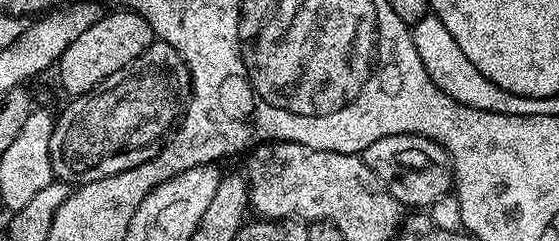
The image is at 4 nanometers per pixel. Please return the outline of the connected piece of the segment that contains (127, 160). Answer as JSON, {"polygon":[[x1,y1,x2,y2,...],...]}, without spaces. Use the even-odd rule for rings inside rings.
{"polygon":[[153,41,149,49,145,49,141,57,125,65,125,69,113,73,94,91,74,96,70,100,71,104,63,112,58,112,53,137,49,137,52,176,63,183,82,185,116,175,125,169,133,169,149,161,159,151,168,132,178,124,190,98,191,73,181,53,177,53,173,45]]}

